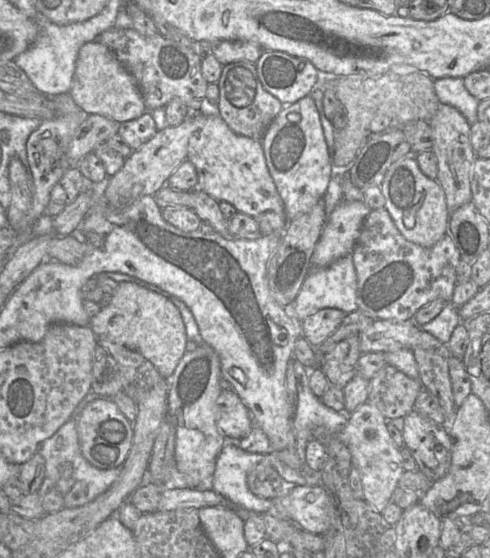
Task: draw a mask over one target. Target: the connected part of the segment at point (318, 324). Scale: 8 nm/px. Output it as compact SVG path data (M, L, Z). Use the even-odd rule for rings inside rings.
M336 308L320 309L300 321L302 336L310 345L317 347L338 328L345 315L342 310Z

